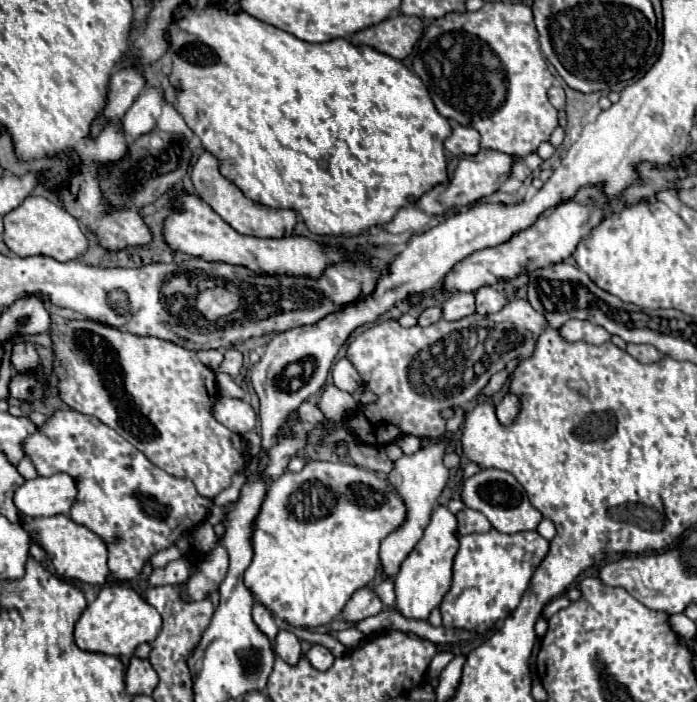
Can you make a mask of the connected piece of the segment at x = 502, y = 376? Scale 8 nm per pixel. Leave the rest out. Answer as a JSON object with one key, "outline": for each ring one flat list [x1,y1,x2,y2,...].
{"outline":[[511,360,511,364,507,364,507,368,503,370,503,372,497,372,491,380,489,380,489,384,487,384,487,388,483,390,487,396,493,396,495,392,499,392,501,390,501,386,503,386,503,382,507,380,507,376,517,368,521,364,521,360]]}

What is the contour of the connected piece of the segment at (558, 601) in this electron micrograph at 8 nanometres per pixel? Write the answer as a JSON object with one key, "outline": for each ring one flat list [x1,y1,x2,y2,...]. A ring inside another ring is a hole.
{"outline":[[561,595,555,599,553,599,547,606,543,609,542,615,545,619,549,619,551,616,553,616,555,613,557,613,562,608,566,608,569,606,571,601,567,596]]}

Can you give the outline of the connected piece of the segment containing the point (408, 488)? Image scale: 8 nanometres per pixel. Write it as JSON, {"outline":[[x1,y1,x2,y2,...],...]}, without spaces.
{"outline":[[439,442,435,446,421,448,411,456,401,456,395,462,395,468,387,476,387,480,391,484,391,490,403,500,403,504,407,508,407,516,405,516,405,522,381,542,379,558,381,558,381,570,383,570,385,578,395,578,397,576,403,560,411,554,415,544,421,540,421,536,423,536,423,532,425,532,425,528,431,520,433,506,435,506,437,498,441,496,447,480,449,480,449,470,443,466,445,444,447,442]]}

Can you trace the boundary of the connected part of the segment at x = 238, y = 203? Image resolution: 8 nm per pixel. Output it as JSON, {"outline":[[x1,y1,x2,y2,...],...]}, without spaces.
{"outline":[[203,152,193,166,191,172,193,186,203,202,207,202,231,228,235,228,239,234,249,234,257,238,283,238,293,232,293,226,297,222,297,214,293,210,275,210,263,204,257,204,249,200,231,180,227,180,219,172,219,160,211,152]]}

